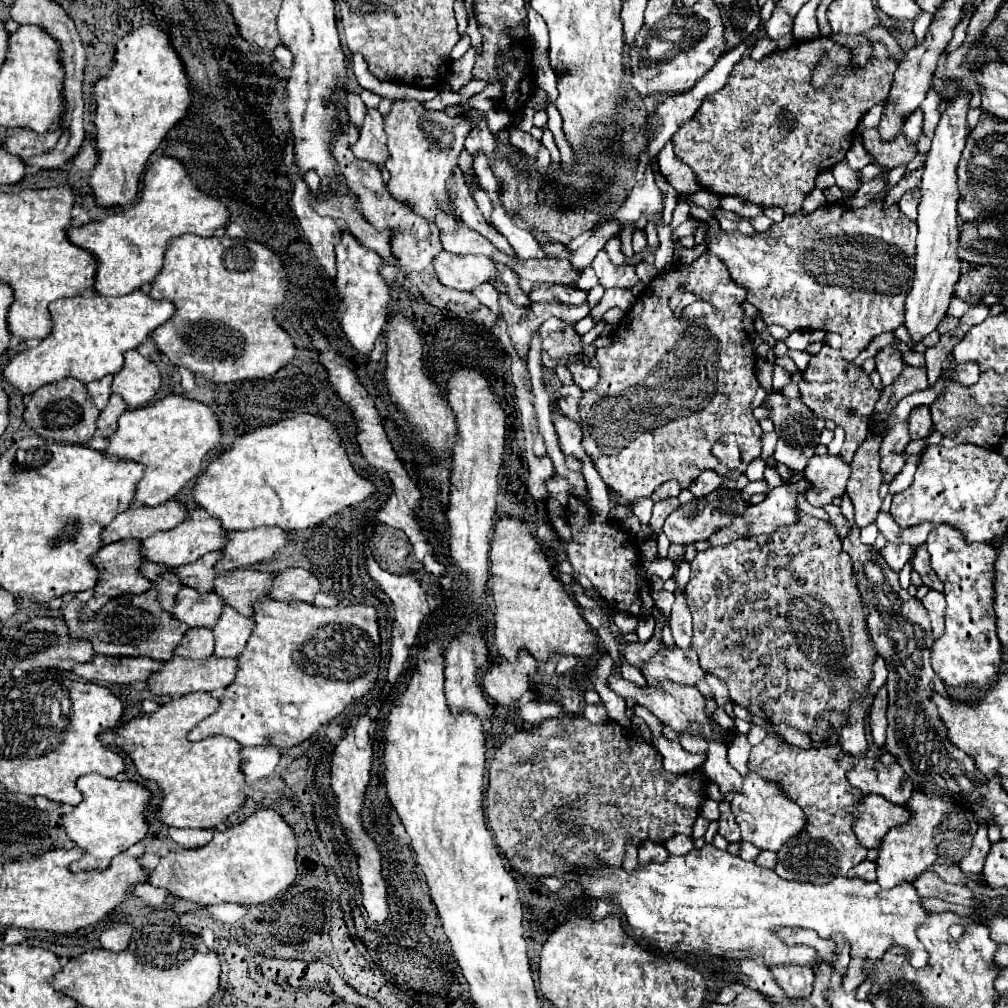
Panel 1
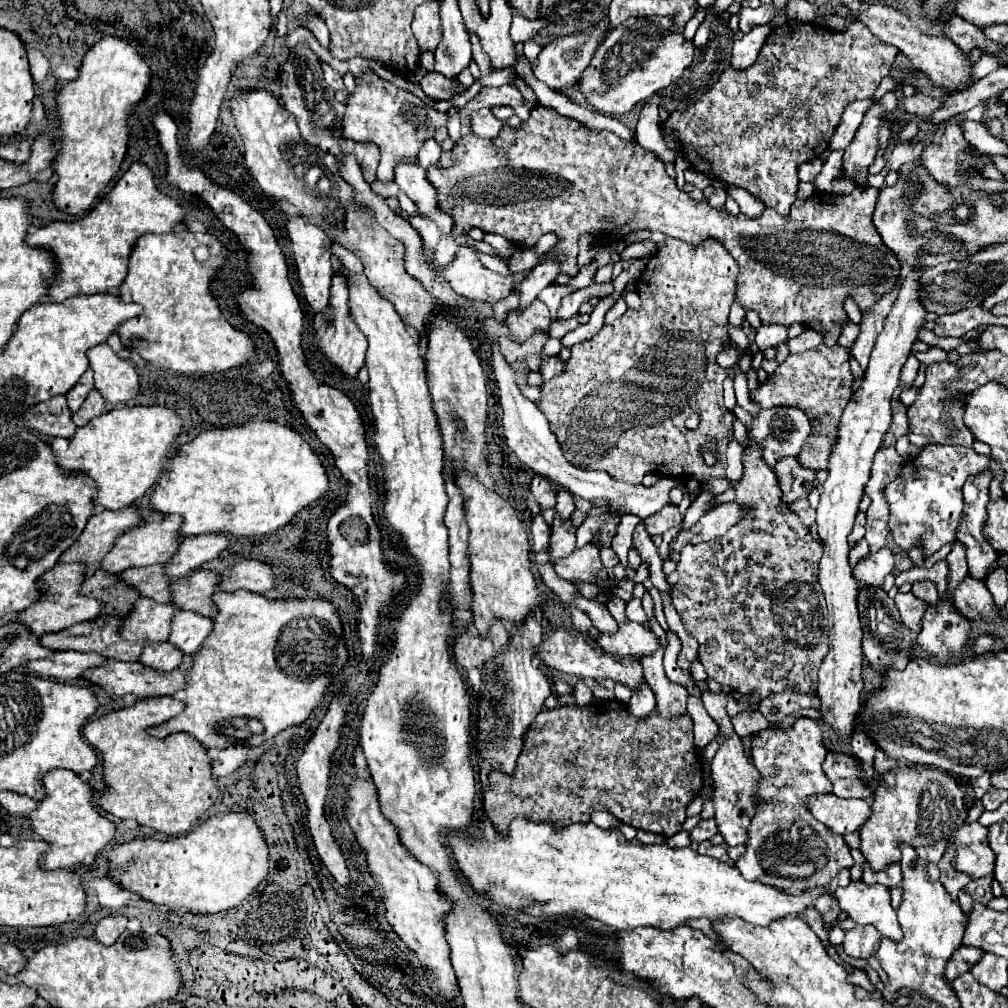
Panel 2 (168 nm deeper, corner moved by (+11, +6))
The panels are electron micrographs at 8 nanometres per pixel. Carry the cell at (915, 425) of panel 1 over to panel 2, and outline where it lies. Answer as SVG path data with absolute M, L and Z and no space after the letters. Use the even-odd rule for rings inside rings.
M894 397L894 399L892 399L892 425L890 425L890 431L888 431L886 437L884 437L884 445L886 445L886 447L892 447L898 437L906 435L906 431L908 431L906 407L900 403L898 397Z

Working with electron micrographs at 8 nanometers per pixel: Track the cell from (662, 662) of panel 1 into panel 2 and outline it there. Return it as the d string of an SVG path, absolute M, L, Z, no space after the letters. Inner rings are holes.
M632 621L618 623L616 633L600 633L596 643L606 651L622 657L632 657L632 655L650 655L654 649L658 649L658 639L656 635Z

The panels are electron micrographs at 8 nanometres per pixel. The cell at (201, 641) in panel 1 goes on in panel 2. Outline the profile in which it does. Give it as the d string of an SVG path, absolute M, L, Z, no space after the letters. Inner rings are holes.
M162 641L158 645L148 645L142 649L140 655L140 663L156 669L156 671L174 671L180 663L182 663L182 653L178 653L178 649L174 649L174 645L170 645L168 641Z

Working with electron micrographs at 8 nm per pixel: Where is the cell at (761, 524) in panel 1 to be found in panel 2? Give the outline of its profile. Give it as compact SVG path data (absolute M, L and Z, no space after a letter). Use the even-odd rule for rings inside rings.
M734 501L706 511L696 525L678 533L678 537L670 543L670 551L680 551L684 545L696 545L724 535L734 523L738 523L738 519L742 519L742 513L746 513L746 509L740 509Z

